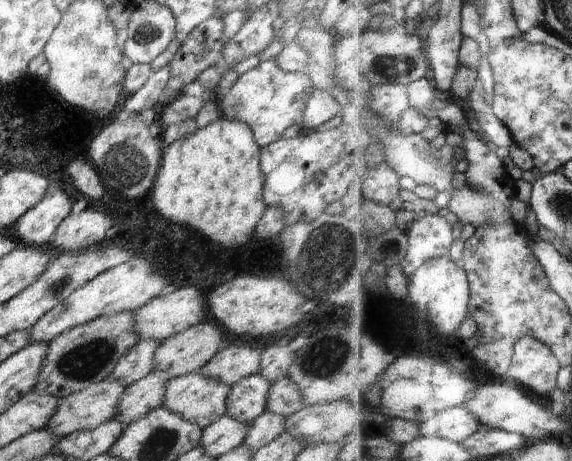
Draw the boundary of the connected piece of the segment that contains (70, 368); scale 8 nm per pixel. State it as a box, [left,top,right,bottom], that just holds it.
[33,312,139,399]

